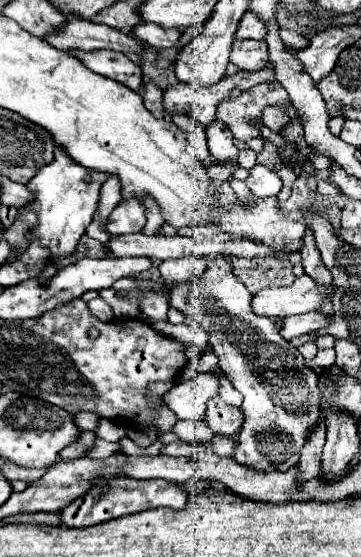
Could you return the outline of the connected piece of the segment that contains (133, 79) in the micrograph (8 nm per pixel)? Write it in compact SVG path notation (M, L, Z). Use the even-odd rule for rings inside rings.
M100 50L100 52L74 52L92 72L102 74L106 78L112 78L130 90L138 92L142 88L142 70L138 64L134 64L128 56Z

